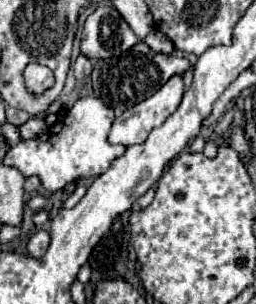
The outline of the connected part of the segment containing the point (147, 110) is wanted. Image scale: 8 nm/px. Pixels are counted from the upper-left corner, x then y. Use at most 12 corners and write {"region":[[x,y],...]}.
{"region":[[182,75],[114,121],[108,141],[142,143],[178,109]]}

